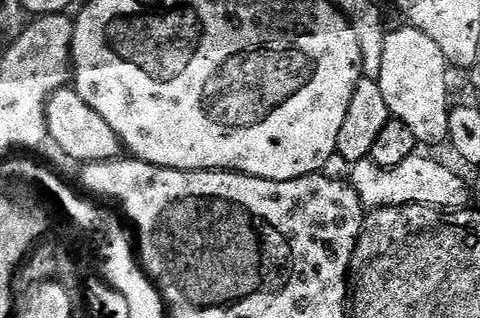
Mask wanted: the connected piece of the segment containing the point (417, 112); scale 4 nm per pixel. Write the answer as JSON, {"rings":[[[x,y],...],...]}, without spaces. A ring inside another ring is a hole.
{"rings":[[[407,24],[401,27],[401,30],[389,29],[385,33],[385,51],[382,53],[382,70],[378,79],[382,100],[386,100],[389,115],[414,132],[417,143],[447,143],[450,128],[449,64],[442,56],[442,48],[438,48],[426,32]]]}

